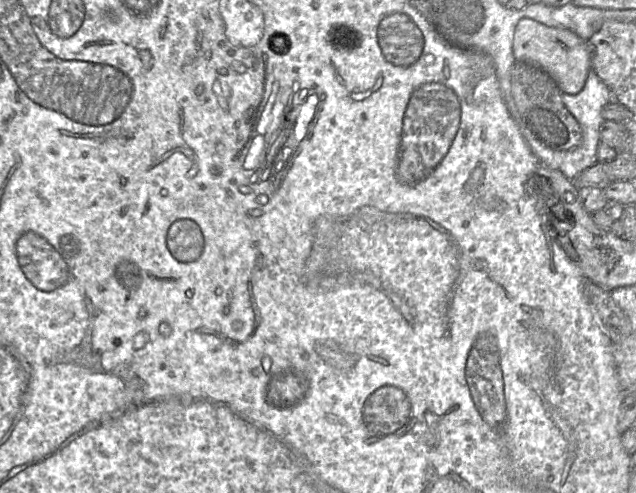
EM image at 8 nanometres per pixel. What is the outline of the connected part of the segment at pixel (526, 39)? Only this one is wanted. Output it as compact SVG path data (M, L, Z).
M522 18L518 21L512 52L517 61L534 64L547 72L565 94L579 93L591 69L591 53L587 41L569 29L550 27L531 18Z

